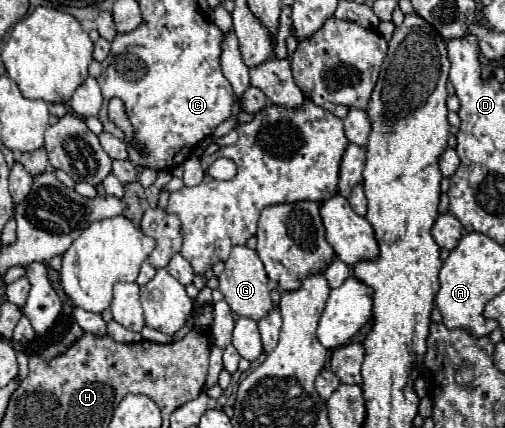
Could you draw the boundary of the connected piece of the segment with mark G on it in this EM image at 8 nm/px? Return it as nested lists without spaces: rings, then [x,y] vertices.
[[[234,247],[232,249],[232,253],[230,253],[228,261],[226,261],[224,273],[220,275],[220,291],[224,295],[224,301],[230,305],[230,309],[236,315],[260,321],[274,309],[272,299],[270,299],[268,275],[264,271],[264,263],[260,261],[258,253],[248,249],[248,247]]]

